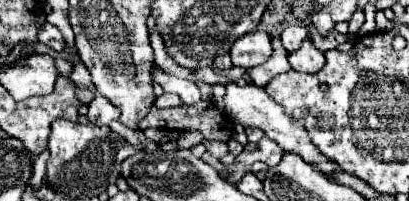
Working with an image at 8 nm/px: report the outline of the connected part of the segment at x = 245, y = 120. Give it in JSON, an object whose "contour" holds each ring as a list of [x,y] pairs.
{"contour":[[[226,82],[222,84],[226,88],[226,94],[224,94],[224,104],[226,104],[226,112],[230,114],[230,118],[238,124],[242,124],[242,127],[257,127],[262,129],[272,140],[276,140],[280,144],[280,148],[284,152],[294,152],[298,156],[302,156],[302,160],[310,162],[310,164],[318,164],[320,172],[324,172],[326,176],[332,176],[336,166],[334,162],[330,162],[308,138],[306,130],[302,128],[302,124],[290,120],[290,116],[284,114],[284,108],[280,104],[276,104],[274,100],[270,100],[270,96],[266,96],[266,90],[264,88],[258,88],[254,84],[248,84],[248,86],[238,86],[234,82]]]}

